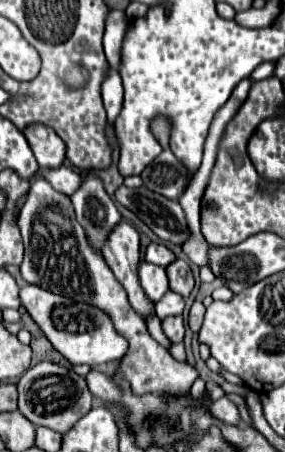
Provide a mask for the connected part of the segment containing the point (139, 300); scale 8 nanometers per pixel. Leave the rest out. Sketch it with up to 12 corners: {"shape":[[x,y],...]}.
{"shape":[[121,221],[103,257],[147,321],[155,303],[139,283],[139,233]]}

